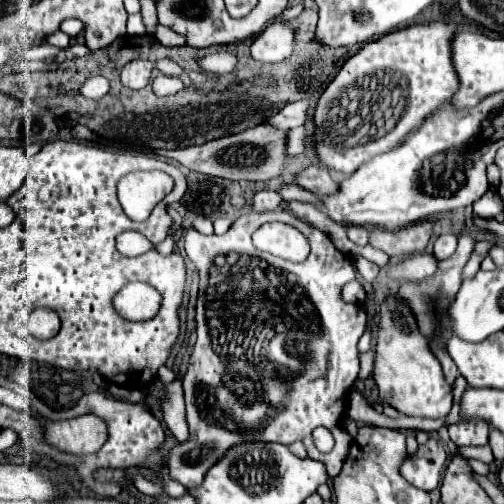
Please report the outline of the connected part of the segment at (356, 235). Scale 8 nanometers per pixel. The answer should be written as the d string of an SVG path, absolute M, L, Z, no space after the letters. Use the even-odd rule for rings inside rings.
M348 227L346 233L348 233L348 239L350 239L352 243L356 243L356 245L360 245L360 247L368 245L368 229L366 229L366 227Z

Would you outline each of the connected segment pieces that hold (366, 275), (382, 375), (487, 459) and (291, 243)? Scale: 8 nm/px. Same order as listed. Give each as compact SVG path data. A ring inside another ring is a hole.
M354 257L354 261L356 261L356 269L358 269L358 273L360 273L362 279L364 279L366 283L372 283L372 281L376 279L380 267L378 267L376 263L368 261L366 257Z
M386 297L378 311L378 339L372 379L384 403L410 417L440 419L452 405L450 387L442 375L440 361L432 353L428 339L418 331L416 317L404 299Z
M488 444L481 447L461 447L458 452L466 458L480 460L486 464L491 464L494 461L492 450Z
M268 223L266 229L258 229L254 233L254 245L290 261L304 261L310 253L306 237L298 229L284 223Z

